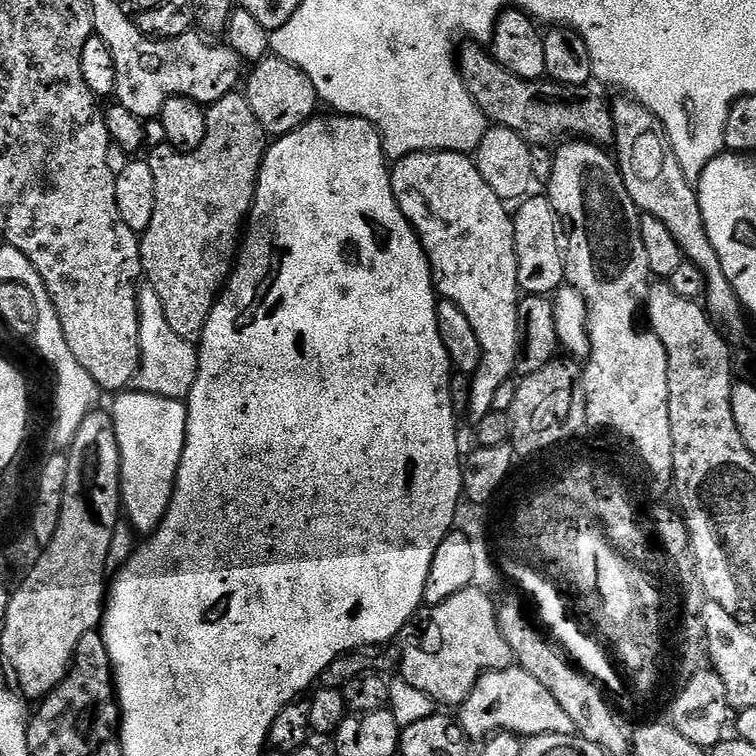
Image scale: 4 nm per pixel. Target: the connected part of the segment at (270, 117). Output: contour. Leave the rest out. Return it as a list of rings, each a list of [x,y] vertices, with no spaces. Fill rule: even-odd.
[[[272,54],[259,61],[253,68],[256,69],[246,76],[246,95],[250,102],[250,110],[254,110],[254,118],[258,118],[269,137],[279,138],[290,134],[317,115],[318,97],[314,90],[314,82],[310,82],[310,78],[298,66]]]

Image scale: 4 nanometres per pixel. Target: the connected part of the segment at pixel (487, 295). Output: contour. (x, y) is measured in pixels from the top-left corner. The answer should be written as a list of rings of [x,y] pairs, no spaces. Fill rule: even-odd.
[[[412,152],[406,158],[395,161],[390,171],[394,198],[419,236],[424,253],[428,255],[432,283],[435,284],[437,293],[443,299],[454,302],[454,306],[466,314],[470,326],[474,326],[474,334],[478,334],[478,342],[482,342],[482,362],[478,370],[471,373],[472,397],[468,400],[471,419],[481,420],[493,412],[494,394],[502,387],[502,382],[513,379],[516,359],[520,353],[518,306],[522,293],[518,282],[513,213],[509,205],[498,194],[494,194],[486,178],[482,178],[471,155],[462,152]]]

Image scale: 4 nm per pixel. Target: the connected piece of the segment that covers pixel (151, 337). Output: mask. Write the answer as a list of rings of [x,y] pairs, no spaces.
[[[151,286],[139,289],[140,297],[140,371],[134,381],[135,391],[165,396],[171,400],[184,400],[194,386],[194,378],[200,369],[200,353],[191,340],[184,340],[166,322],[166,310],[162,310],[162,298]]]

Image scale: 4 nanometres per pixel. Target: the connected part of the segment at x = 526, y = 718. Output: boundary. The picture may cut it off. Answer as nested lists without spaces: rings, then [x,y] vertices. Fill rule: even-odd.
[[[519,666],[487,672],[474,686],[474,690],[470,690],[466,702],[459,705],[458,712],[464,733],[477,742],[491,738],[497,732],[512,732],[521,738],[550,734],[571,736],[576,732],[574,722],[570,722],[566,710],[554,702],[554,694],[550,694],[550,690],[546,690],[538,678],[530,678],[530,674],[526,674],[526,670]]]

